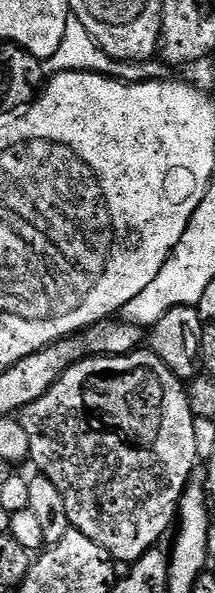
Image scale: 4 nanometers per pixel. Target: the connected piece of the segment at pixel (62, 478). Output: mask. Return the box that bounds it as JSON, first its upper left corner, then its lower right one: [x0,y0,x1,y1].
[19,349,199,564]

